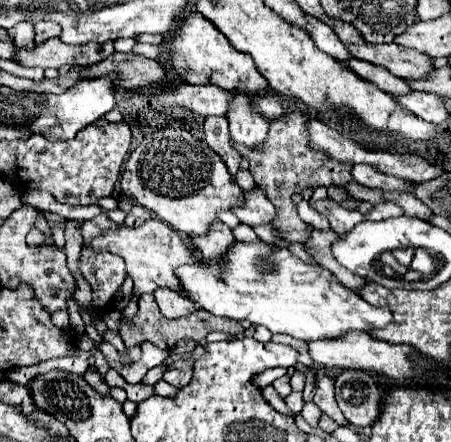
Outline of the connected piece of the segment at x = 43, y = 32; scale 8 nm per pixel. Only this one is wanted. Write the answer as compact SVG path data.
M37 22L35 24L35 40L45 40L45 38L55 38L61 32L61 28L53 22Z

